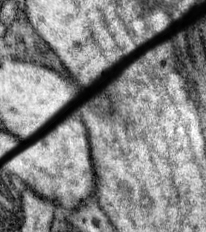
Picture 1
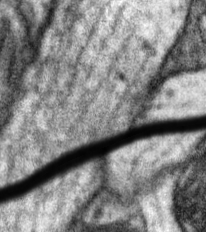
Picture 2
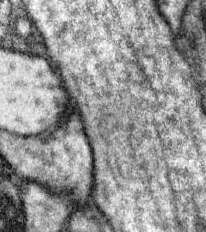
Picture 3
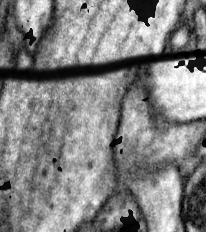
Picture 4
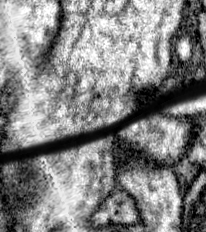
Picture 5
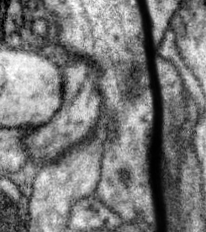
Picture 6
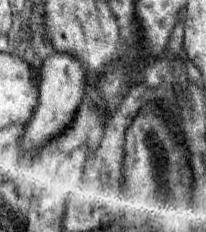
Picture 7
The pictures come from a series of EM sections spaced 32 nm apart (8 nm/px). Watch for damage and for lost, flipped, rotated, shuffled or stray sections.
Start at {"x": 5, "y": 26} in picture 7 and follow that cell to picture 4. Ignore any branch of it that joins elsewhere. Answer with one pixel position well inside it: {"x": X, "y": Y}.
{"x": 201, "y": 22}

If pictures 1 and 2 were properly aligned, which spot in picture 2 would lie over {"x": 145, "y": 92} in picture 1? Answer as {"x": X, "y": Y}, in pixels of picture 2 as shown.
{"x": 55, "y": 124}

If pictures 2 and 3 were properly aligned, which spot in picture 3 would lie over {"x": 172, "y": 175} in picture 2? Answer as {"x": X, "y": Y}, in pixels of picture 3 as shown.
{"x": 28, "y": 192}

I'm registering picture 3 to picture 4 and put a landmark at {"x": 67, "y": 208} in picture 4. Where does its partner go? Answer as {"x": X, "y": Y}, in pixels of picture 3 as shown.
{"x": 137, "y": 217}

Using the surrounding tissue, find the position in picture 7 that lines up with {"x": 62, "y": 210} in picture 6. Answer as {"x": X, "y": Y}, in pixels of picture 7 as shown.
{"x": 60, "y": 211}

